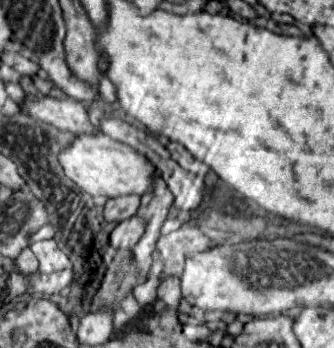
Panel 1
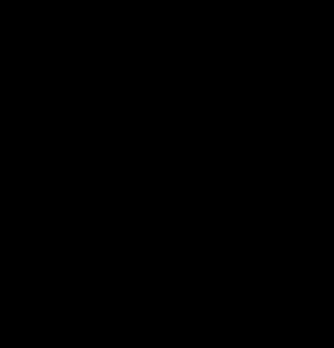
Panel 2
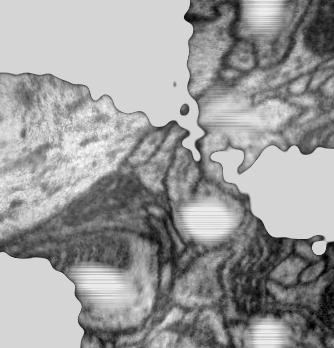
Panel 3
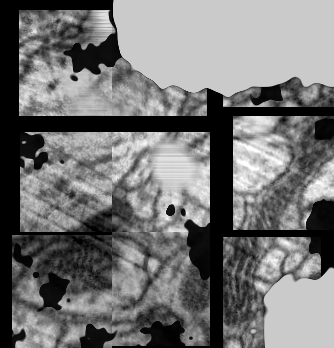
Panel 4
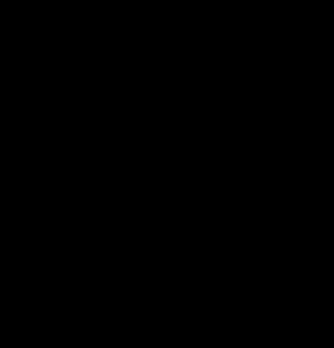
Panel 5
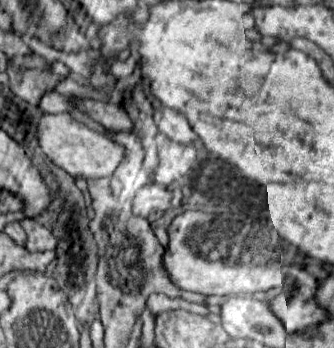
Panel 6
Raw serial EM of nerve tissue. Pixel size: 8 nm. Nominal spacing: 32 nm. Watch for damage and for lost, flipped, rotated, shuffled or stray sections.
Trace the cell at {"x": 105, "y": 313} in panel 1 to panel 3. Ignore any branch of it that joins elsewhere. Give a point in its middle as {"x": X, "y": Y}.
{"x": 240, "y": 334}

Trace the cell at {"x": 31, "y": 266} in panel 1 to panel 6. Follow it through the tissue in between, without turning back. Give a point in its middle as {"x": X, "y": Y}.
{"x": 15, "y": 233}

